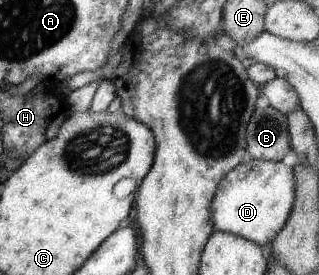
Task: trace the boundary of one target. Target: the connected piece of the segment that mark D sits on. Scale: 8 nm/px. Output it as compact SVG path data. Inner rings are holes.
M245 159L221 179L210 202L214 230L242 236L261 246L269 244L289 218L295 189L294 167L283 161Z

